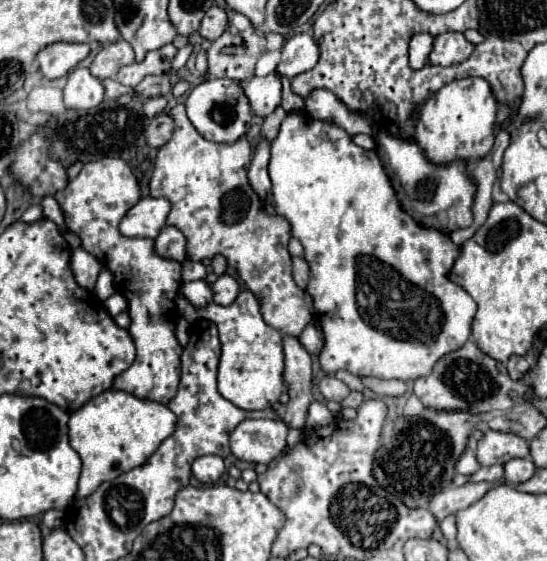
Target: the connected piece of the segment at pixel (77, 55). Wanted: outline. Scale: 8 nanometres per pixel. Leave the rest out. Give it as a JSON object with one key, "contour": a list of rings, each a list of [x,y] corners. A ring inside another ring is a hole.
{"contour":[[[55,42],[45,46],[37,54],[39,70],[45,78],[61,78],[69,70],[73,70],[83,58],[89,54],[89,44],[75,44],[75,42]]]}

